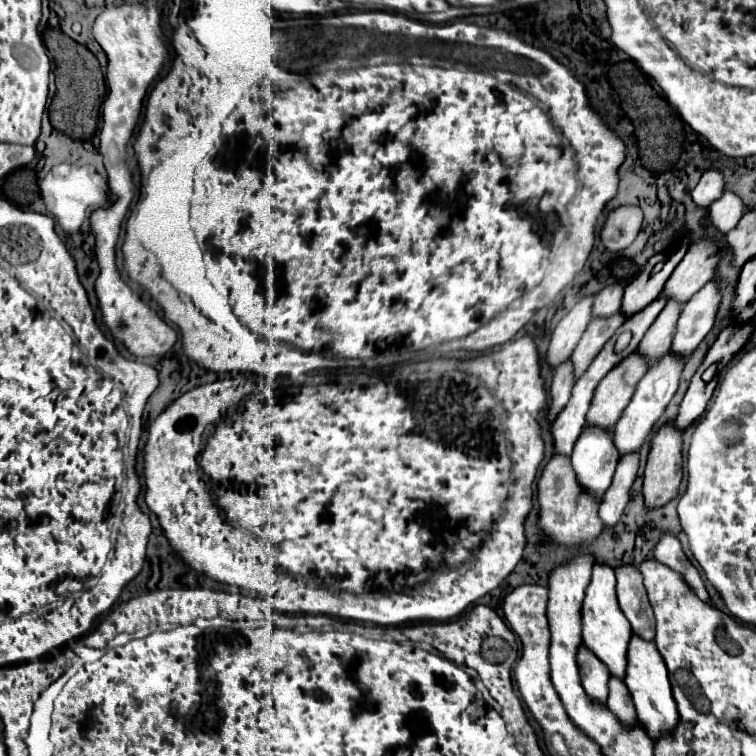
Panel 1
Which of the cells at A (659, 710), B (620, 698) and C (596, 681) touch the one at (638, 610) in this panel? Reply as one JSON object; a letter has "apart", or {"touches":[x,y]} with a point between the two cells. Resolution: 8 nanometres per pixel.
{"A":{"touches":[642,637]},"B":"apart","C":"apart"}

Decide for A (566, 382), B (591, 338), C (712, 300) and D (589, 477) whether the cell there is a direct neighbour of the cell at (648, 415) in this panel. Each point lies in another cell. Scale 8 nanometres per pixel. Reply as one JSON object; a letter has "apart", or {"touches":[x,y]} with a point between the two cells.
{"A":"apart","B":"apart","C":{"touches":[677,356]},"D":{"touches":[614,445]}}

